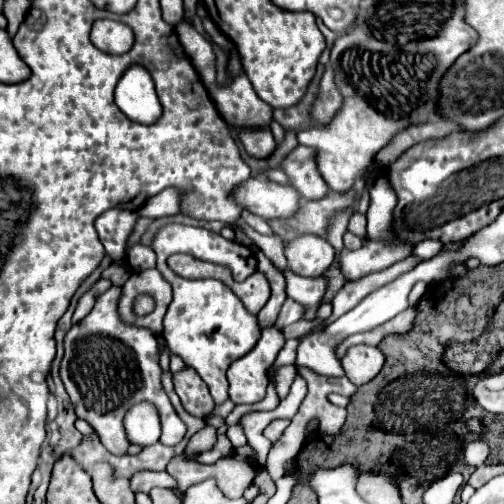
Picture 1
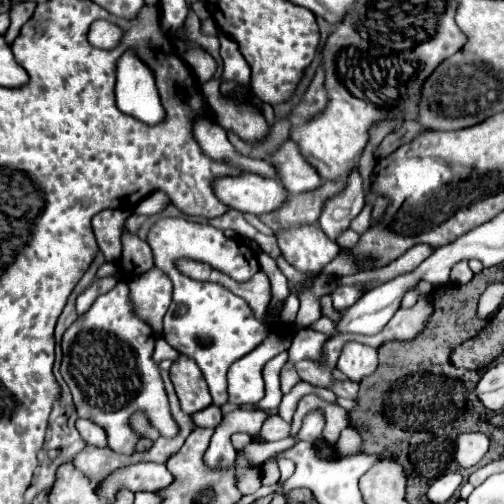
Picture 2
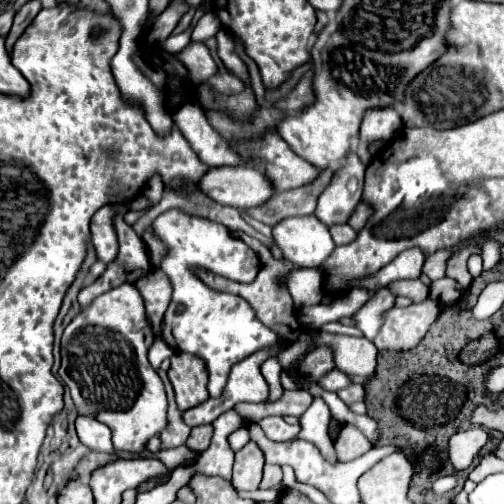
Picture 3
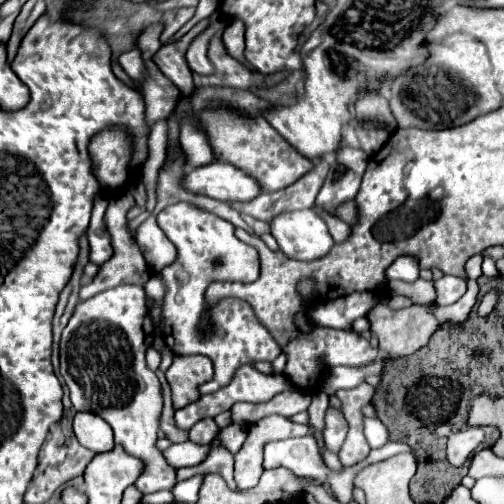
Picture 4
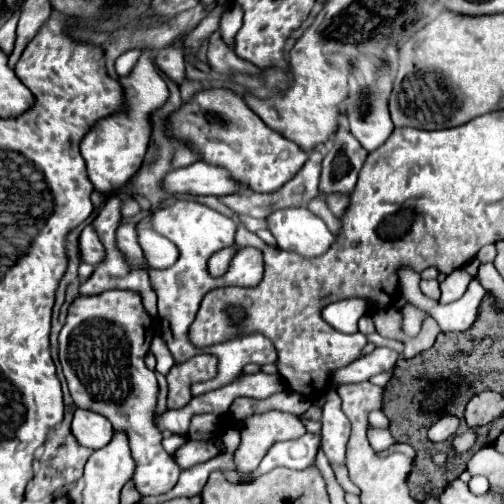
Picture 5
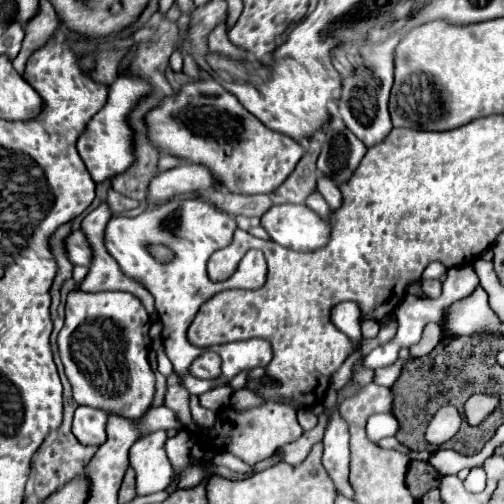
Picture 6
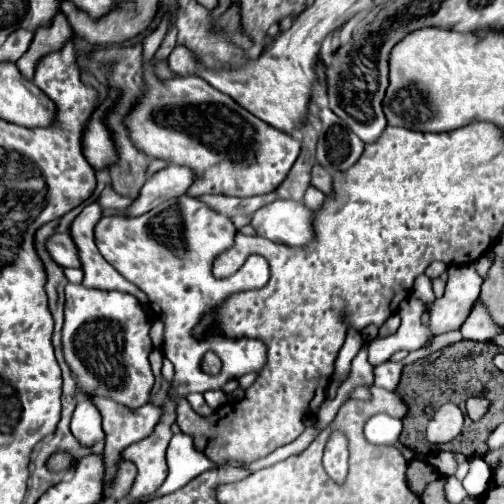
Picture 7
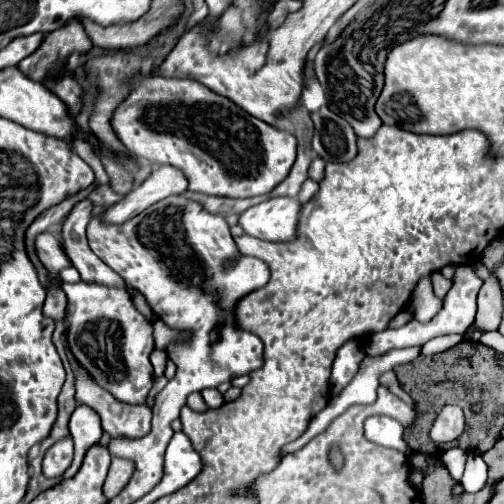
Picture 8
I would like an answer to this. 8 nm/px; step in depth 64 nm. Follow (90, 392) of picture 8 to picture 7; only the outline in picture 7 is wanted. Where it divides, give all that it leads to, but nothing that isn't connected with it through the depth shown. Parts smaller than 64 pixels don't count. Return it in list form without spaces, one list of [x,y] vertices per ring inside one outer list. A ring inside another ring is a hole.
[[[102,396],[90,398],[90,402],[100,410],[102,428],[106,432],[106,448],[102,452],[106,458],[106,484],[116,470],[116,462],[120,460],[122,448],[150,436],[154,424],[158,422],[160,410],[152,404],[144,404],[142,408],[132,410],[122,404],[118,406],[114,404],[114,400]]]

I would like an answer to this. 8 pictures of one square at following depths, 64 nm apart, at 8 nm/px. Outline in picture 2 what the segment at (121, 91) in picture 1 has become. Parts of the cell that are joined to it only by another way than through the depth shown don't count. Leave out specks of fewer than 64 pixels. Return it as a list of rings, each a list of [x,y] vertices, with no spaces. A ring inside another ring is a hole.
[[[128,48],[116,62],[116,104],[124,114],[152,126],[166,118],[154,74],[136,58],[134,48]]]

